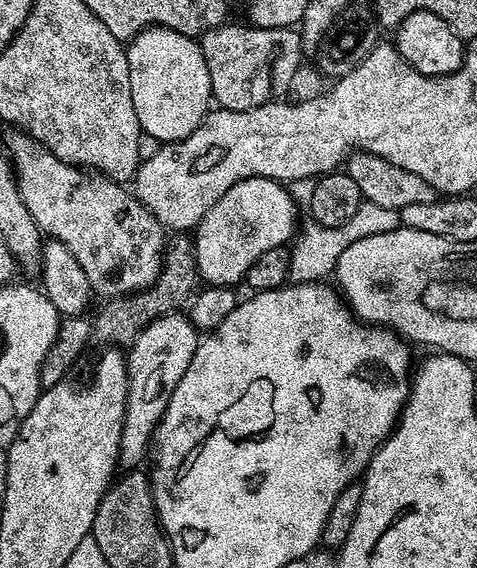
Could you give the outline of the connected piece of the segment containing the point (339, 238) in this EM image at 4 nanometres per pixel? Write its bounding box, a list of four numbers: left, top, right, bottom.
[288,199,402,284]

